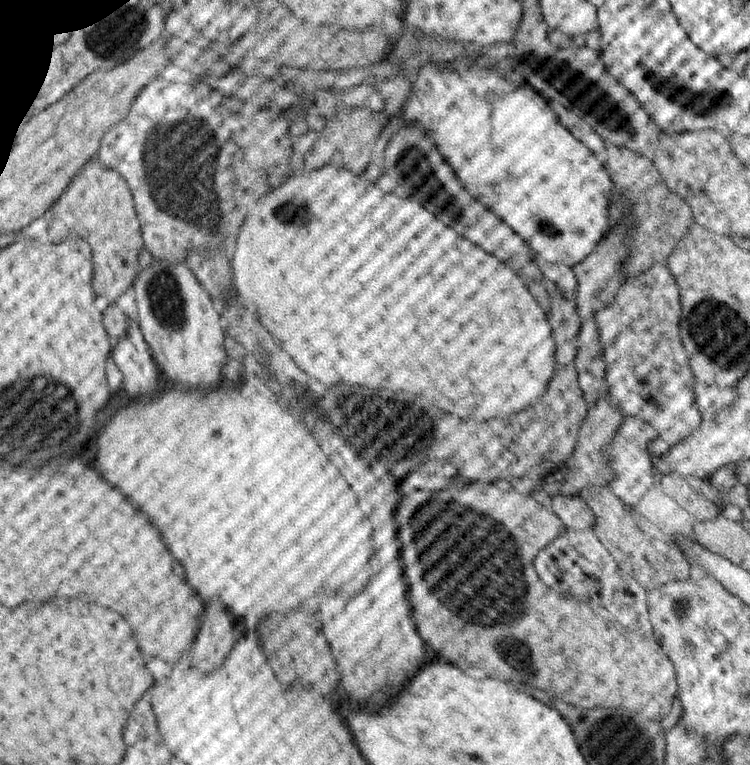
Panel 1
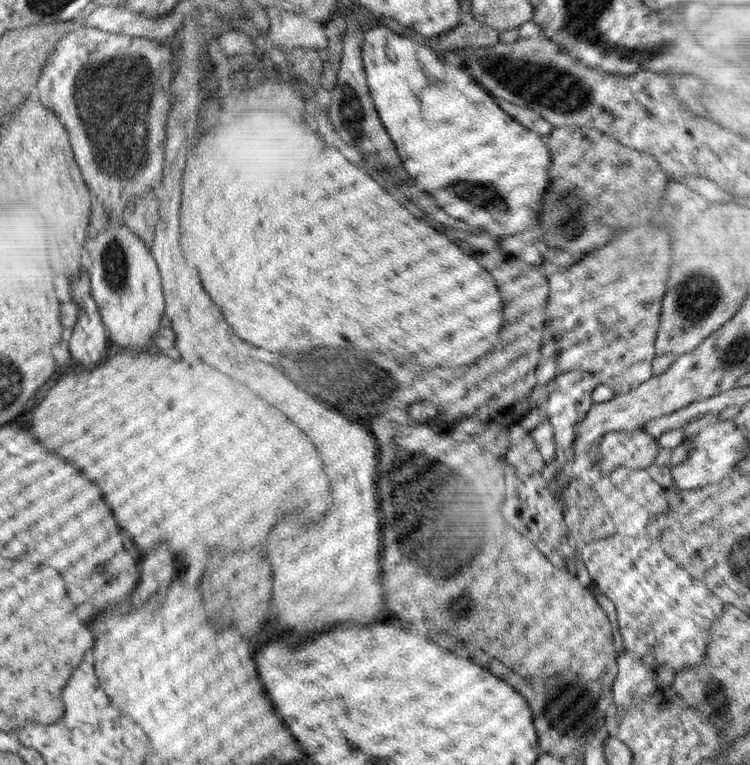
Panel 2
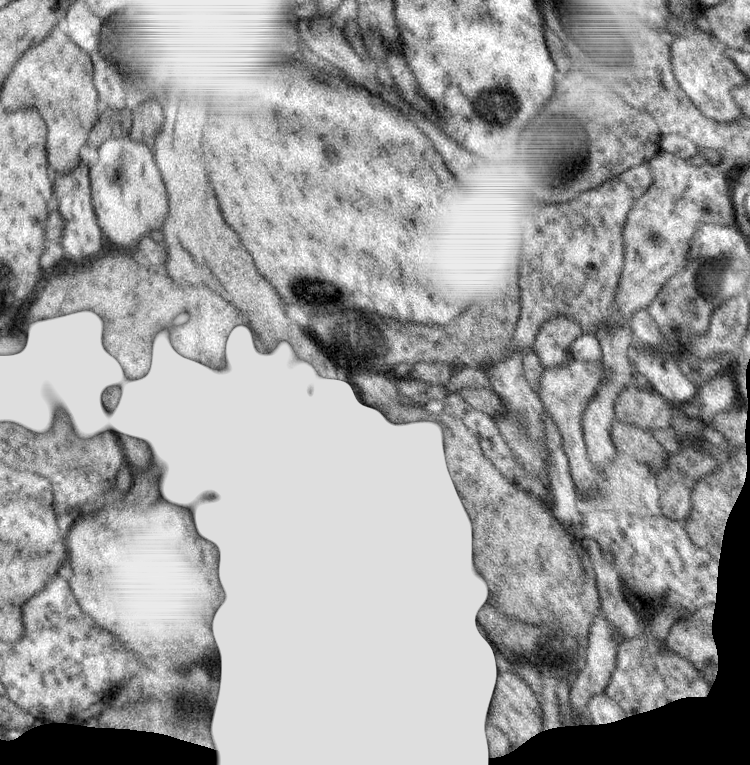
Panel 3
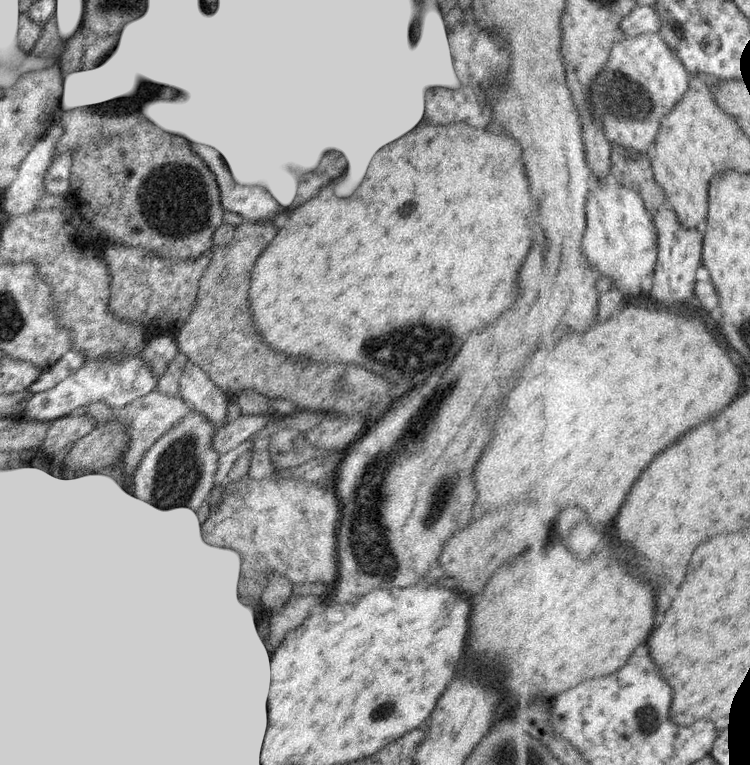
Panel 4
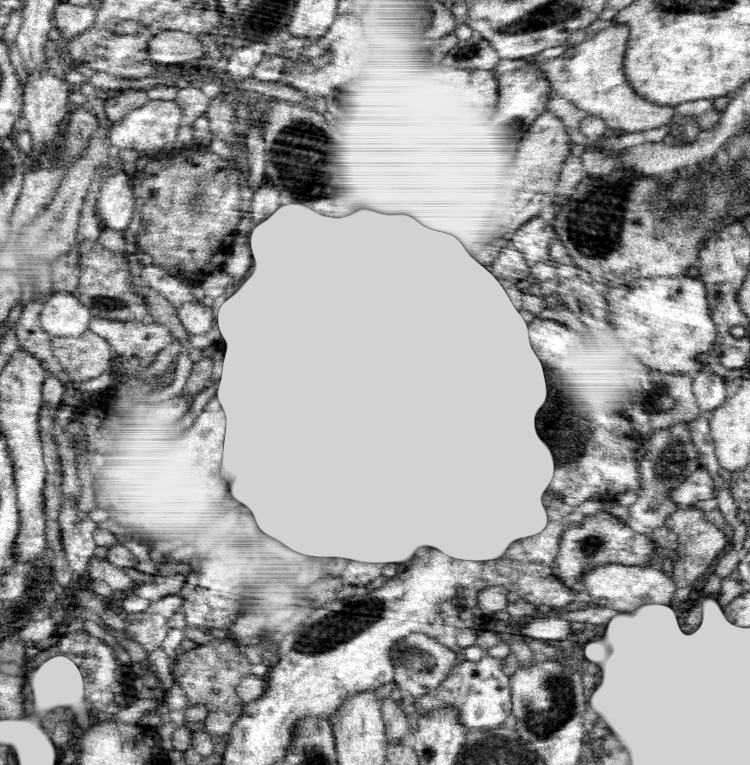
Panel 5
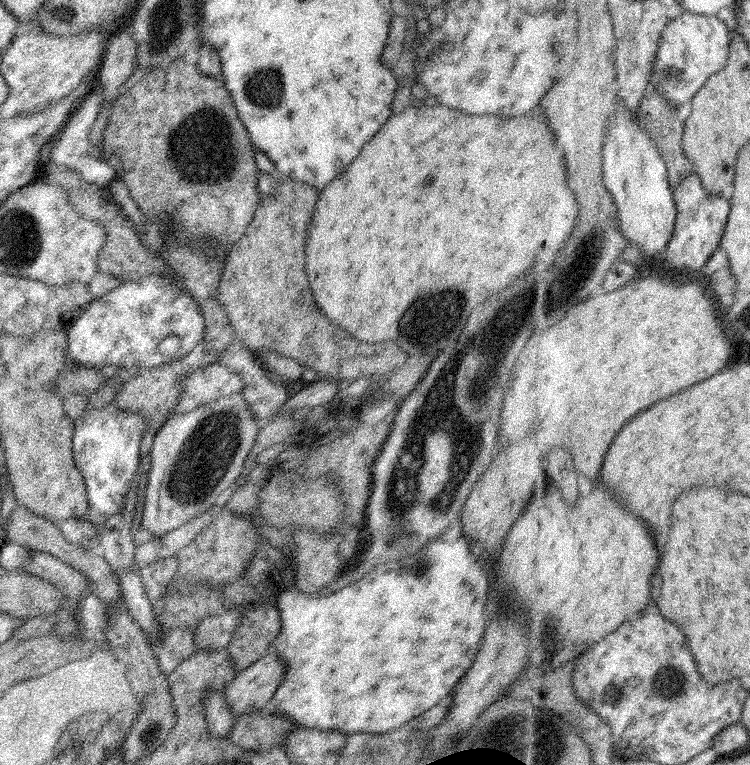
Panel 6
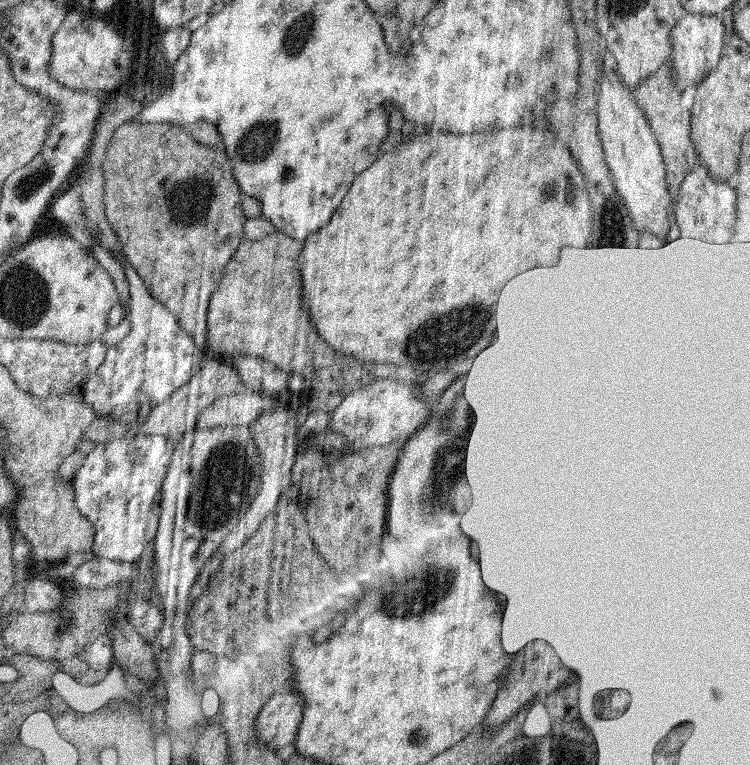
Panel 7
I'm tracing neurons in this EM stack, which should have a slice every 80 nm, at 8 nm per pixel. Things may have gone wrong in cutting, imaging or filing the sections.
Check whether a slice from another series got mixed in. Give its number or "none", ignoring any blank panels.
5

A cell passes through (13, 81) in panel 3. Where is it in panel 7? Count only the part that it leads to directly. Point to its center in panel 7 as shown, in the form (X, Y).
(745, 93)

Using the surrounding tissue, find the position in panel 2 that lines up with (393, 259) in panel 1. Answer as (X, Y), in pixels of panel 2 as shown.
(320, 213)

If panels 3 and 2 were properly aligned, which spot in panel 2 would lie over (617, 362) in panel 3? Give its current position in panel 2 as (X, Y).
(626, 403)

